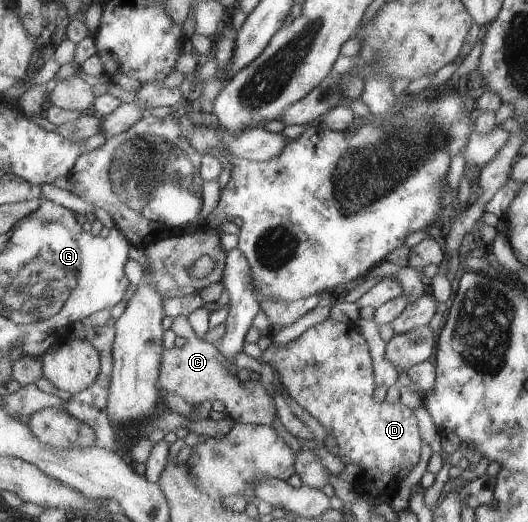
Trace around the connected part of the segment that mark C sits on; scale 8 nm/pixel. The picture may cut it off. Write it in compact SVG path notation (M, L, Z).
M189 317L175 318L172 330L187 342L183 347L166 349L161 364L160 387L187 400L191 405L202 406L204 402L220 400L225 405L227 417L237 423L272 426L276 422L277 406L261 380L240 382L234 365L220 352L216 343L205 342L193 330Z

